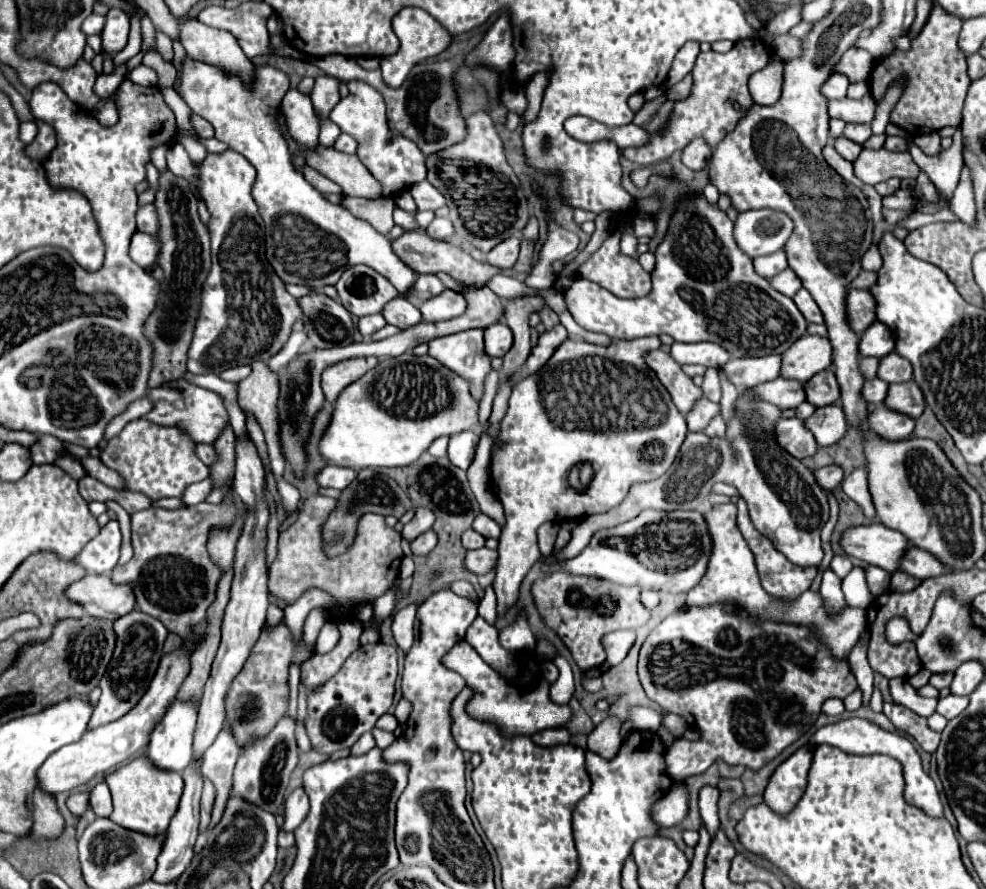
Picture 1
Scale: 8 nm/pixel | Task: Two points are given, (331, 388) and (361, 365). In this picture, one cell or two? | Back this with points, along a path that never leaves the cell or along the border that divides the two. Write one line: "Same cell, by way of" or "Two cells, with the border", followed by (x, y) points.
Same cell, by way of (346, 373)

